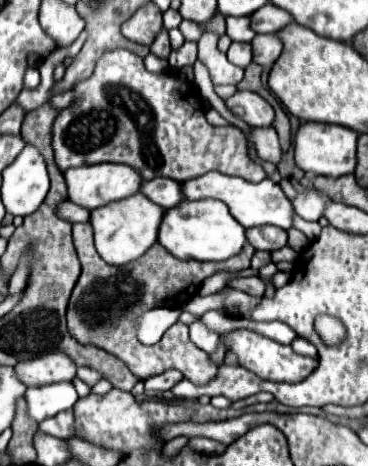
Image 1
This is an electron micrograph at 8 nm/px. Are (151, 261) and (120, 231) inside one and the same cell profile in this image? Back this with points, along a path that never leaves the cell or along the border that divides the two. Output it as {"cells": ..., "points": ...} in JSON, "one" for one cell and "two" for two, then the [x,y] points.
{"cells":"two","points":[[89,223],[93,228],[95,247],[98,254],[108,264],[114,266],[123,266],[138,260],[140,256],[143,256],[157,243]]}

